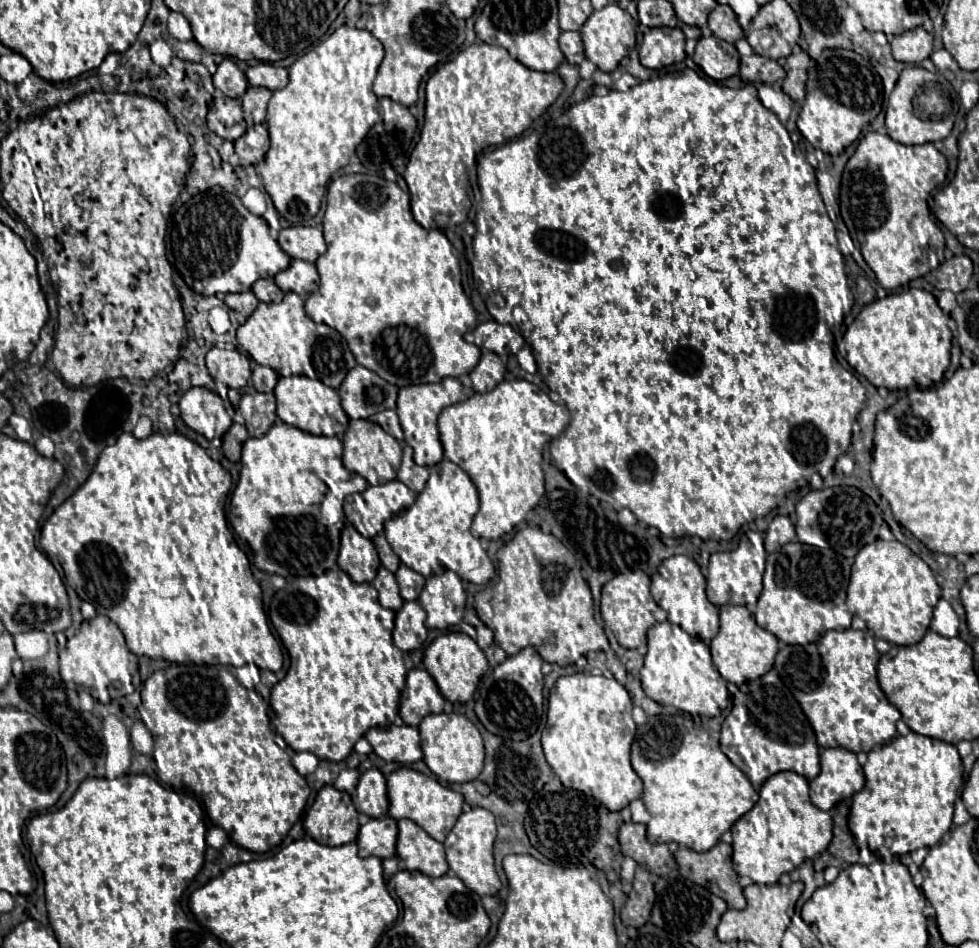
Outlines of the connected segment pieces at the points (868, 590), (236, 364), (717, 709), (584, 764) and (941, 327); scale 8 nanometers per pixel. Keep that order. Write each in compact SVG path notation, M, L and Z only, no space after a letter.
M875 540L857 552L847 588L847 608L865 620L877 638L899 646L917 644L929 630L939 598L941 588L935 580L935 572L905 544L897 540Z
M211 348L207 352L207 368L215 380L225 382L229 388L243 388L251 378L249 358L237 350Z
M661 622L649 628L647 646L649 650L641 668L641 684L651 700L659 704L671 704L683 712L689 712L691 716L705 718L719 716L727 708L727 682L713 666L709 646L703 640L689 636L671 622Z
M579 672L571 676L563 676L549 690L549 706L547 706L547 726L541 734L541 744L545 758L551 770L559 776L565 788L573 788L585 794L595 796L609 810L617 812L629 806L631 800L639 798L643 792L643 782L635 774L629 762L631 742L635 738L635 722L631 718L631 696L629 692L615 680L605 676L595 676L589 672Z
M909 288L865 306L855 322L847 327L837 351L844 354L857 374L865 376L877 388L929 388L943 380L949 366L951 332L947 322L949 316L943 314L931 292Z

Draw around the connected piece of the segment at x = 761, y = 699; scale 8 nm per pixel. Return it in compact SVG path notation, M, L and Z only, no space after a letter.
M775 670L747 682L735 696L733 710L721 726L721 750L741 772L745 772L755 790L759 790L769 776L783 770L793 770L807 780L819 774L819 746L815 732Z

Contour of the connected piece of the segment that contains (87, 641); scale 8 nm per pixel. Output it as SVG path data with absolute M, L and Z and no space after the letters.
M95 616L93 620L85 620L79 632L67 640L65 650L59 654L59 670L65 682L75 682L89 690L89 694L107 704L113 698L121 698L133 690L136 680L140 677L138 658L127 650L125 638L121 630L107 616Z

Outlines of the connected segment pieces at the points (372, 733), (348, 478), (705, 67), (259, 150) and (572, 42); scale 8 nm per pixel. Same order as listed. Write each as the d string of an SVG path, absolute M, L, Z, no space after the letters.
M413 726L371 728L365 732L365 738L373 746L373 752L387 762L413 764L423 758L419 730Z
M277 420L261 438L247 438L243 442L241 476L231 496L229 524L235 534L247 542L253 552L253 564L267 572L279 574L285 580L295 576L321 576L333 568L339 554L339 536L345 522L343 500L347 494L363 492L367 480L363 476L347 472L341 462L343 444L335 436L313 436L295 426Z
M717 36L701 38L697 42L693 62L713 80L725 80L739 72L737 48Z
M260 124L247 128L245 134L234 142L234 151L239 164L247 166L261 161L265 157L269 146L268 130Z
M561 32L559 46L561 46L561 52L565 54L569 64L577 66L577 64L581 64L581 60L585 60L583 42L581 42L581 34L579 32Z

